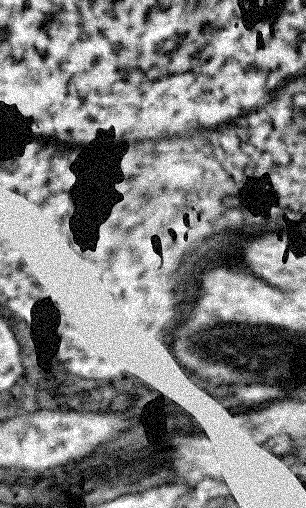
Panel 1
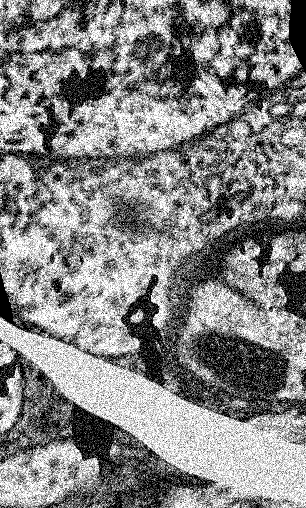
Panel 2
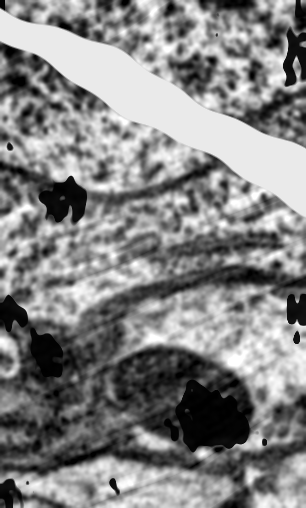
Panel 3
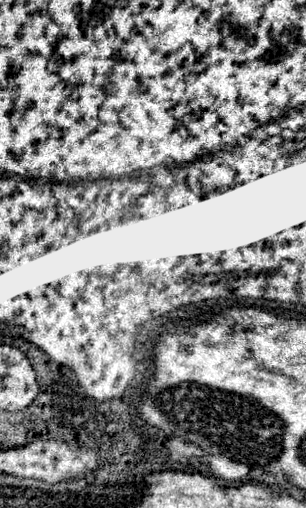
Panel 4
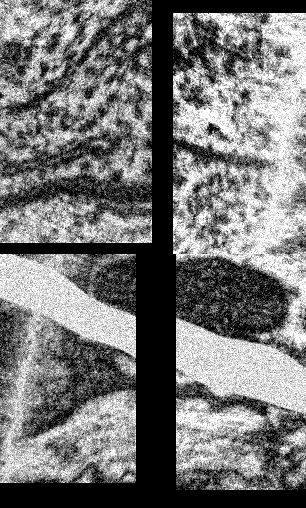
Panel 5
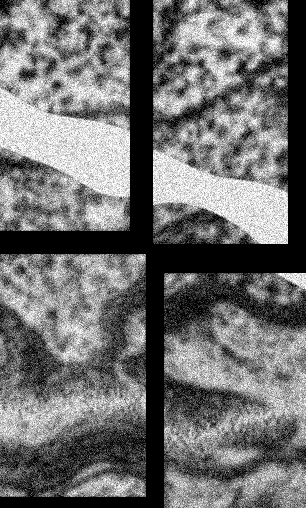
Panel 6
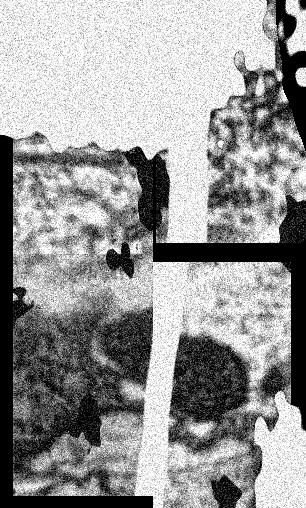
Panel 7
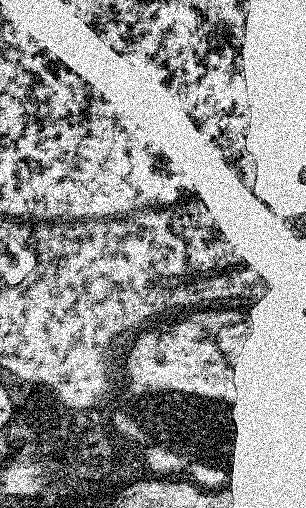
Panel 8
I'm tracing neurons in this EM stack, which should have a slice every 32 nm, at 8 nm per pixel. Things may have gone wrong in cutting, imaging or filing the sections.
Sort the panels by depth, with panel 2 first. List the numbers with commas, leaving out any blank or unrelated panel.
2, 1, 6, 4, 8, 7, 5, 3

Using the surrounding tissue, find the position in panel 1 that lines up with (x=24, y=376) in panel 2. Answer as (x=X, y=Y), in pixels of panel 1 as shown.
(x=20, y=345)

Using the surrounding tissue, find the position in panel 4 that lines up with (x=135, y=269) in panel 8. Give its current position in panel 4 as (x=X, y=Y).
(x=163, y=265)

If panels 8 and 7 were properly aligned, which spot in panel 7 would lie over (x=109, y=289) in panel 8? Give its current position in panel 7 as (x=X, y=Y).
(x=78, y=234)

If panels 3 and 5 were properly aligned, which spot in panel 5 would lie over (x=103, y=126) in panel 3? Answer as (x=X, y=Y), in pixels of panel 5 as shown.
(x=261, y=89)

